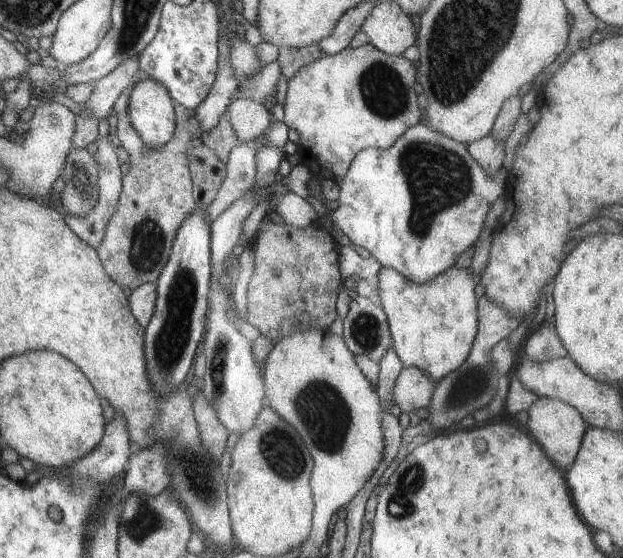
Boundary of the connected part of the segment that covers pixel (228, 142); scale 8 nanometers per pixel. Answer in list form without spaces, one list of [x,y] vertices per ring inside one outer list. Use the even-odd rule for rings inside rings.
[[[226,116],[220,117],[209,131],[199,133],[199,137],[201,145],[207,146],[224,164],[227,163],[229,151],[239,143]]]

